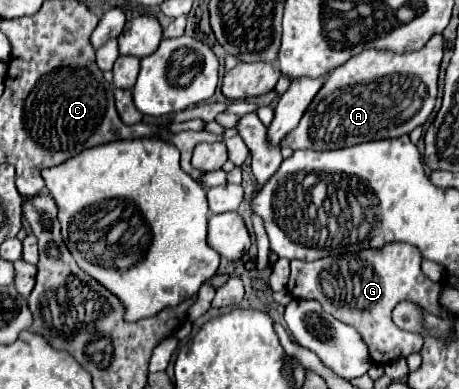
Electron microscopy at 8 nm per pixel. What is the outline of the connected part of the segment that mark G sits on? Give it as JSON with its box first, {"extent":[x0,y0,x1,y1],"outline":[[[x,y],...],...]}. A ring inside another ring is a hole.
{"extent":[286,242,440,364],"outline":[[[400,242],[388,244],[380,250],[362,250],[350,256],[328,256],[314,262],[292,260],[292,272],[286,288],[294,298],[312,298],[322,304],[324,312],[354,326],[368,344],[370,358],[376,364],[386,364],[398,356],[420,352],[424,343],[420,335],[400,330],[392,324],[390,312],[398,302],[410,300],[434,314],[440,312],[438,282],[432,282],[422,274],[420,262],[420,252],[410,244]]]}

